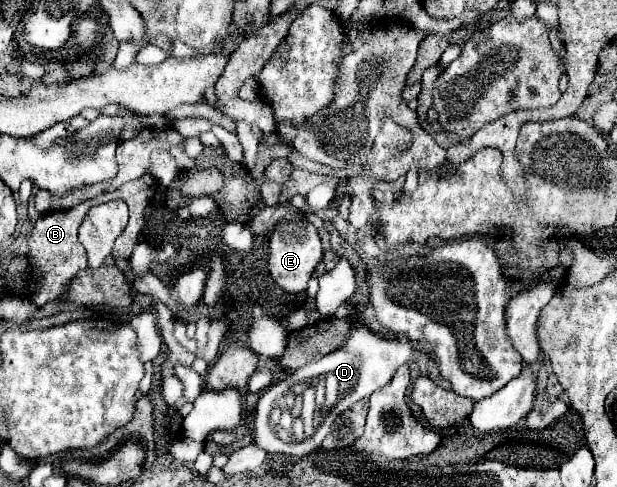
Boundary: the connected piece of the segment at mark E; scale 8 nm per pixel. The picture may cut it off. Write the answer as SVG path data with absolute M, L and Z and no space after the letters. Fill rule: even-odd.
M287 213L269 237L269 273L273 281L287 293L301 293L323 257L323 247L315 225L303 213Z

